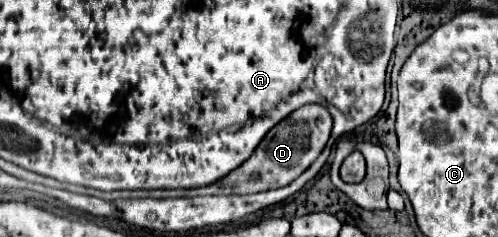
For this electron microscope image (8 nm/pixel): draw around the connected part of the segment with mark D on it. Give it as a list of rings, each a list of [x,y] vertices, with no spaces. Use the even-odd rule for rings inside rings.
[[[310,103],[296,109],[290,117],[282,119],[272,131],[266,133],[266,137],[260,141],[256,151],[240,169],[232,171],[224,179],[216,181],[214,185],[198,187],[198,189],[184,189],[182,197],[196,197],[196,195],[248,195],[248,193],[260,193],[268,189],[278,189],[288,185],[292,179],[300,177],[322,153],[332,129],[332,117],[324,105]],[[304,113],[310,113],[310,121],[304,121]]]

